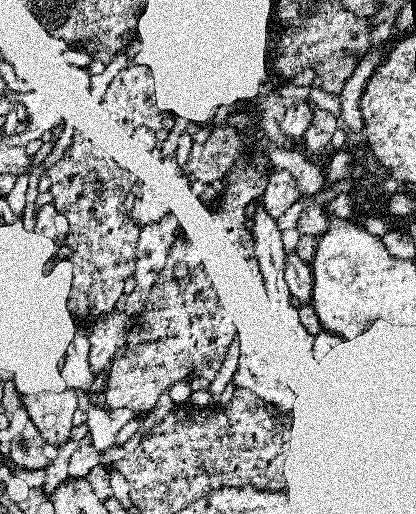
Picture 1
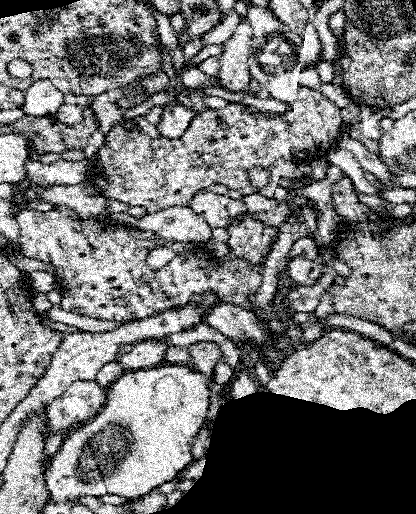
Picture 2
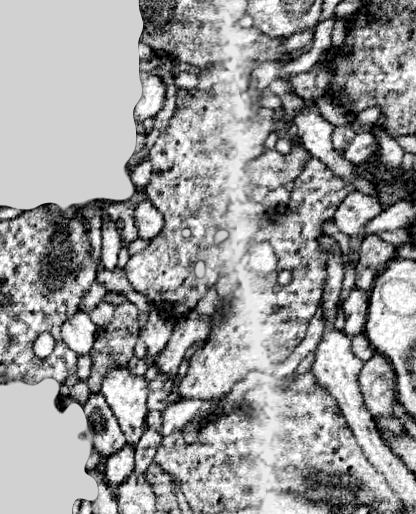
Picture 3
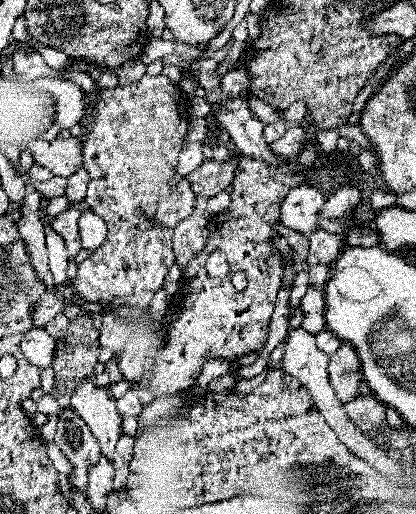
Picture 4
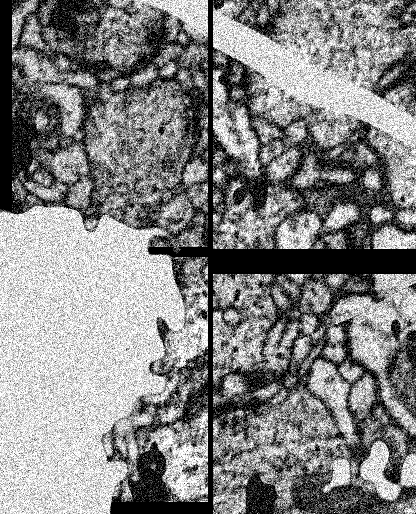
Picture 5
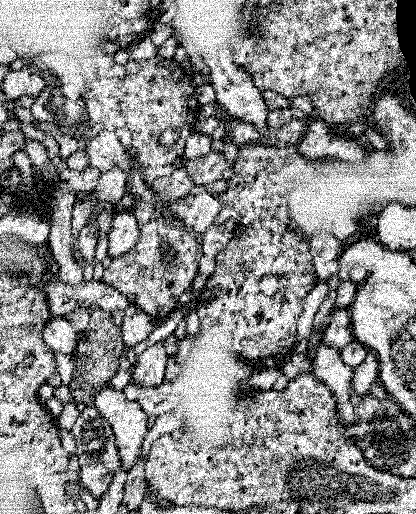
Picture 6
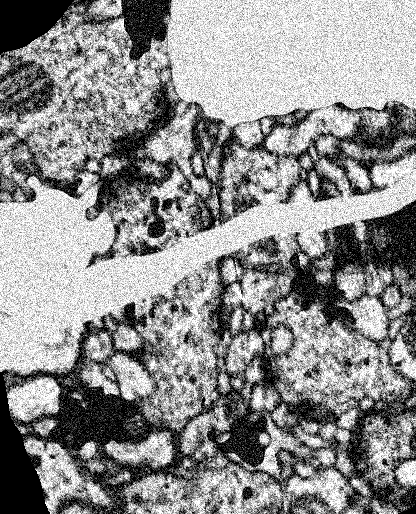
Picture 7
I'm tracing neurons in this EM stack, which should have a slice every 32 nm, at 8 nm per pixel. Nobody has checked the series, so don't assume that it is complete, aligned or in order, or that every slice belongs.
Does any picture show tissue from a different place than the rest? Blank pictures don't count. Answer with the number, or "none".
none

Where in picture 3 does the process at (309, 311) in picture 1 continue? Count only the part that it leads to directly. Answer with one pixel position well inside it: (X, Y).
(364, 351)

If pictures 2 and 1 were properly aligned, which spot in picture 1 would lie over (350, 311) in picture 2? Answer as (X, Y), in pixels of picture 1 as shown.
(346, 82)

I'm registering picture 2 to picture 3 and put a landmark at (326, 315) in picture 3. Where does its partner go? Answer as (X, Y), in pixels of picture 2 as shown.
(124, 332)

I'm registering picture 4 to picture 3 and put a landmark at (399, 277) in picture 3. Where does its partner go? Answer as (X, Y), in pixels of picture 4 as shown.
(350, 263)

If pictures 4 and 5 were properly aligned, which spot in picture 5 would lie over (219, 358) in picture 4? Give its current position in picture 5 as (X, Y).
(240, 375)

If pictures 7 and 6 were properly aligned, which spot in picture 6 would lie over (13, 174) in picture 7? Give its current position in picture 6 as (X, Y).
(357, 404)

